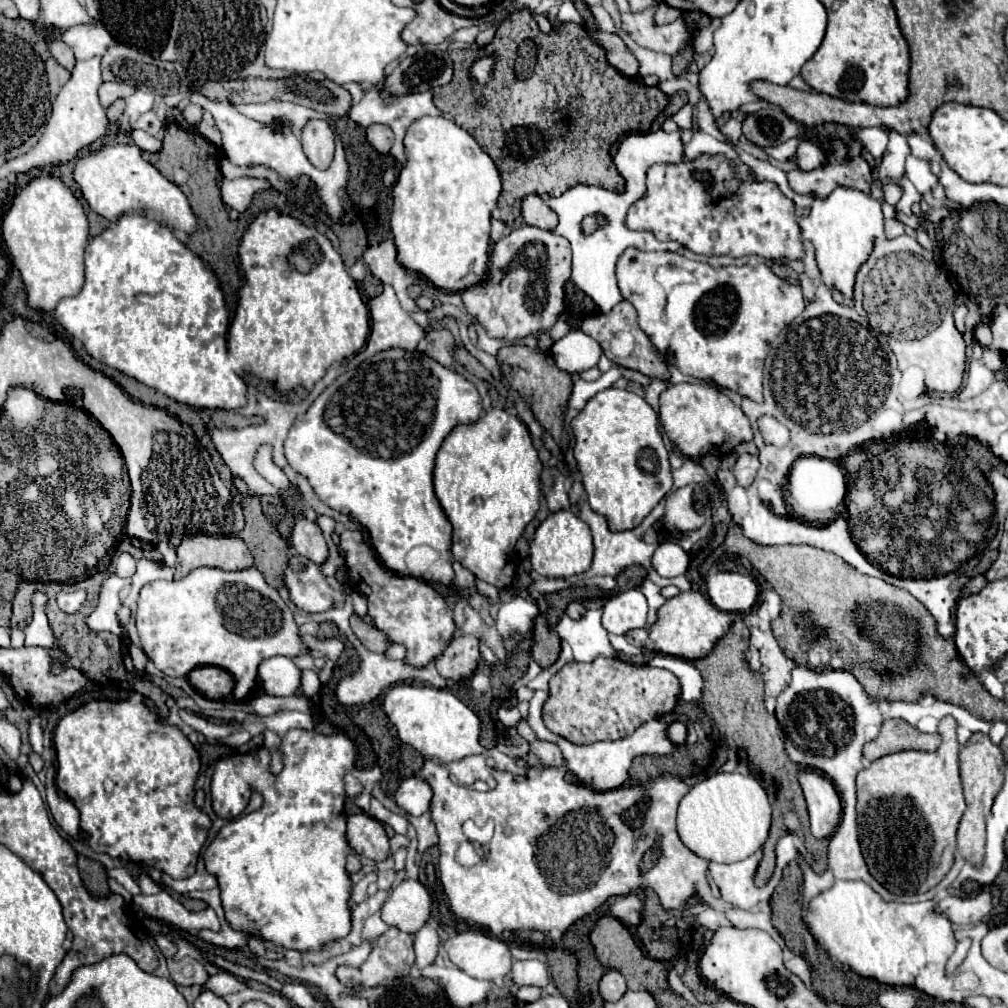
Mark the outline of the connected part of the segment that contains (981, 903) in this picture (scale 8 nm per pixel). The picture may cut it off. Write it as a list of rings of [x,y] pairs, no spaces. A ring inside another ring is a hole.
[[[979,892],[977,896],[969,896],[969,898],[947,896],[943,900],[937,900],[933,910],[937,914],[947,916],[955,924],[971,924],[991,912],[991,894]]]

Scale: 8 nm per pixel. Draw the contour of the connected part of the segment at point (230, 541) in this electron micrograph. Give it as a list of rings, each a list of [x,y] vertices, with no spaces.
[[[197,534],[197,536],[189,536],[185,538],[179,548],[177,548],[177,570],[175,570],[175,578],[183,578],[187,576],[193,568],[199,566],[213,566],[213,568],[223,568],[223,570],[239,570],[239,568],[249,568],[253,566],[253,556],[247,548],[247,544],[237,538],[237,536],[209,536],[209,534]]]

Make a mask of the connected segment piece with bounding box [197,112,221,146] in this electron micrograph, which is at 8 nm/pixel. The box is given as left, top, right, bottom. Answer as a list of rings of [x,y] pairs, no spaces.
[[[205,112],[205,116],[203,116],[201,124],[197,126],[197,130],[199,130],[199,134],[203,134],[209,142],[213,142],[215,146],[221,146],[221,134],[219,134],[219,130],[217,130],[217,126],[215,126],[215,120],[213,120],[213,116],[211,116],[209,112]]]

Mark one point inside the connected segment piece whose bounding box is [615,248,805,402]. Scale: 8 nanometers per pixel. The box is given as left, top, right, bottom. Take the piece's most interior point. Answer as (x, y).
(718, 323)

